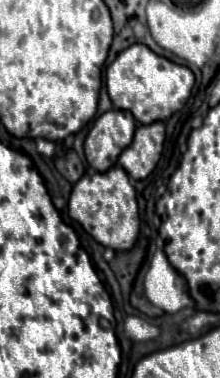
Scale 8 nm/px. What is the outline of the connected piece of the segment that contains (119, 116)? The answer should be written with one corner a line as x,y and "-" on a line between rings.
109,109
99,115
87,137
85,137
85,157
97,171
107,171
117,163
119,153
131,143
135,133
135,119
129,111

